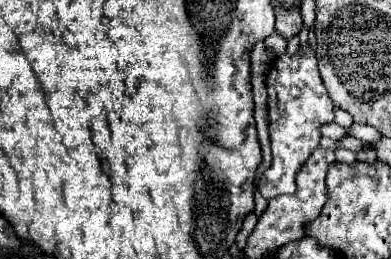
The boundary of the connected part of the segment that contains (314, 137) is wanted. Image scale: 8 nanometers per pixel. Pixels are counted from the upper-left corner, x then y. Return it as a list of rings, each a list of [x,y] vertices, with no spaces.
[[[312,50],[306,54],[282,54],[274,60],[274,66],[266,78],[268,90],[268,128],[272,142],[272,166],[262,174],[258,190],[264,198],[276,198],[280,194],[290,194],[296,190],[294,176],[298,168],[308,160],[320,142],[320,126],[334,120],[332,100],[322,84],[316,56]]]

